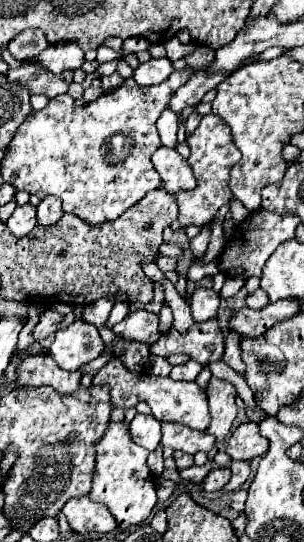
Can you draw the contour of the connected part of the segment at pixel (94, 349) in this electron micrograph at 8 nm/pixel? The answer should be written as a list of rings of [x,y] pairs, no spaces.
[[[77,320],[69,328],[57,330],[55,342],[51,344],[49,352],[63,370],[75,372],[91,360],[99,358],[103,350],[105,344],[97,328],[85,320]]]

